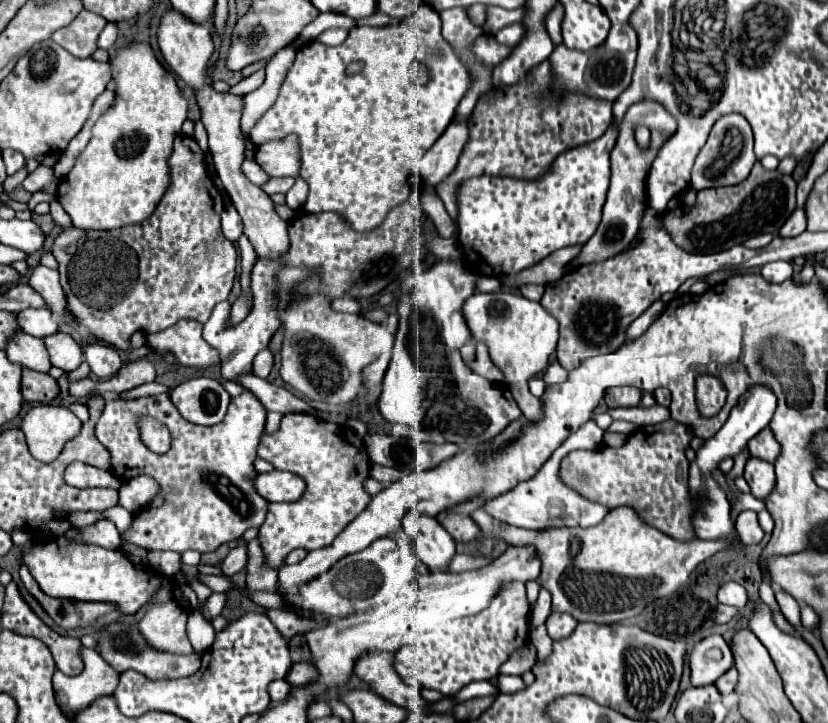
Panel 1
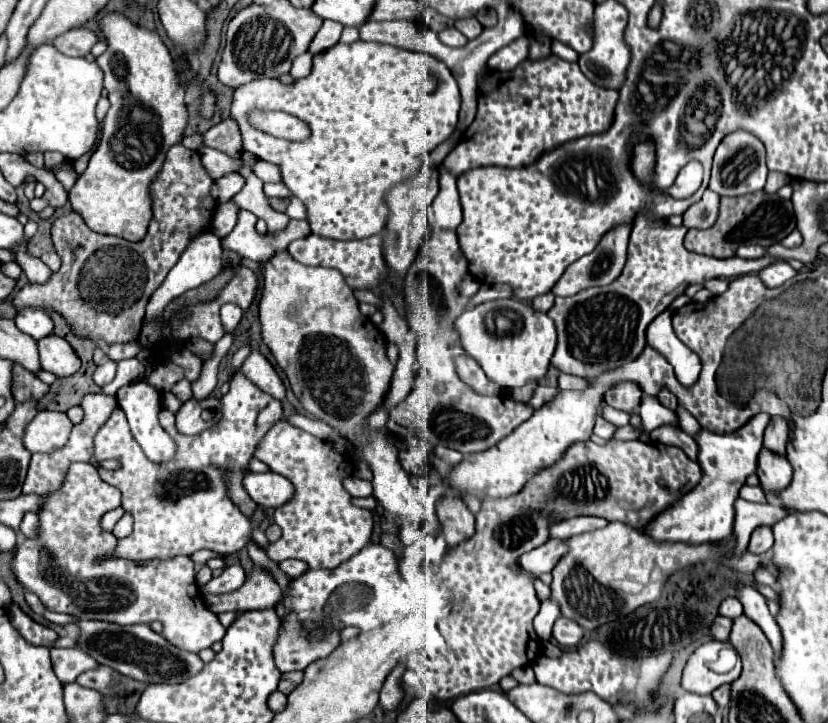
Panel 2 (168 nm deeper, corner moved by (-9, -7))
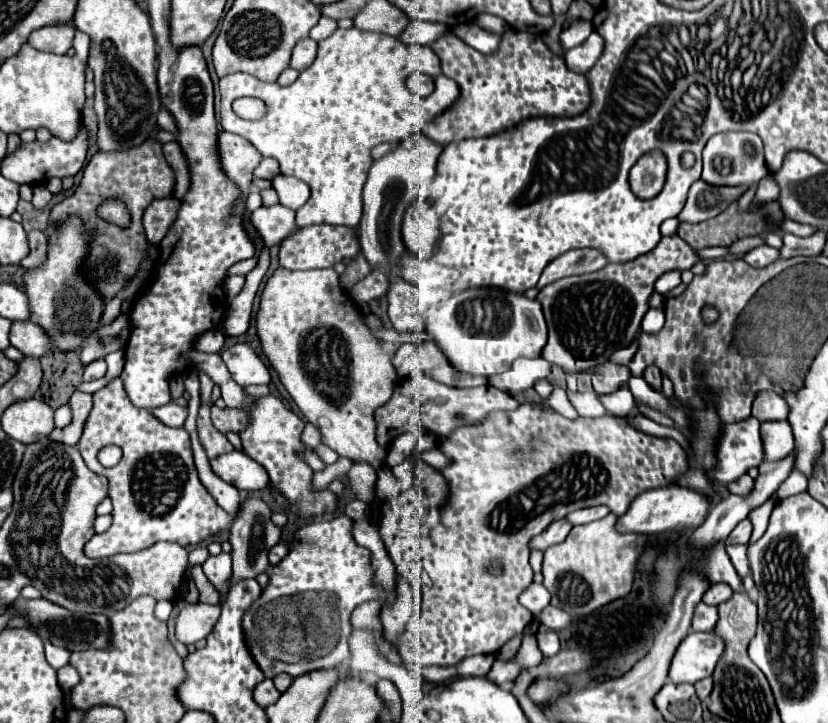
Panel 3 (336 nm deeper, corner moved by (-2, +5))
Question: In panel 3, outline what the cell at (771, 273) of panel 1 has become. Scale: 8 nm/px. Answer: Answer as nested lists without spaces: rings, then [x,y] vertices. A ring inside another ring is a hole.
[[[763,244],[763,246],[753,248],[751,252],[747,252],[747,254],[743,256],[743,260],[745,260],[749,266],[753,266],[753,268],[765,268],[765,266],[769,266],[769,264],[773,264],[773,262],[779,260],[779,250]]]

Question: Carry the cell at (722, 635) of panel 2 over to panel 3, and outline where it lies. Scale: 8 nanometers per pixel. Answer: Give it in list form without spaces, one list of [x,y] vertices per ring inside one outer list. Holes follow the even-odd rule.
[[[701,602],[697,608],[695,608],[695,616],[693,616],[693,630],[699,630],[699,632],[711,632],[717,624],[717,608],[715,606],[709,606],[705,602]]]

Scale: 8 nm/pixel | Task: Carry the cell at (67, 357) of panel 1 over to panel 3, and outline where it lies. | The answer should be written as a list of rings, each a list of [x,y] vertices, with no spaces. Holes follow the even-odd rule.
[[[31,320],[13,322],[11,344],[25,356],[43,358],[49,352],[49,334],[43,332],[43,328],[39,324],[33,324]]]

